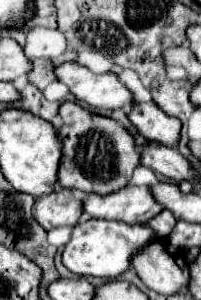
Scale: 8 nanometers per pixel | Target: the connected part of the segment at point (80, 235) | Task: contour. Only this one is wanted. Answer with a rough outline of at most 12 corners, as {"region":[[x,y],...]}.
{"region":[[84,213],[62,260],[114,280],[158,234],[148,224]]}

